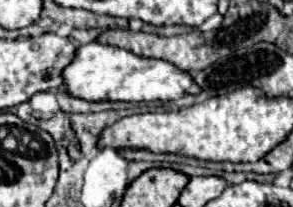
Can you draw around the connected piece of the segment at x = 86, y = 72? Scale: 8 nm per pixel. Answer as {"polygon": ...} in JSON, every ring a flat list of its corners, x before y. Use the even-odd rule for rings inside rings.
{"polygon":[[99,41,81,45,77,59,65,67,65,85,73,97,87,101,169,101,187,95,195,81,189,71,175,67,163,59,151,59,135,55,133,51,105,45]]}

